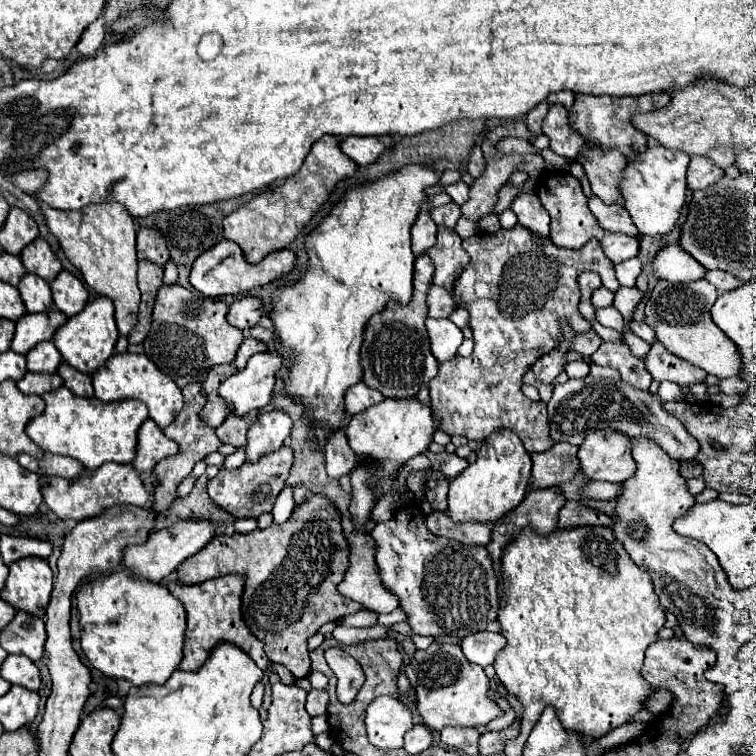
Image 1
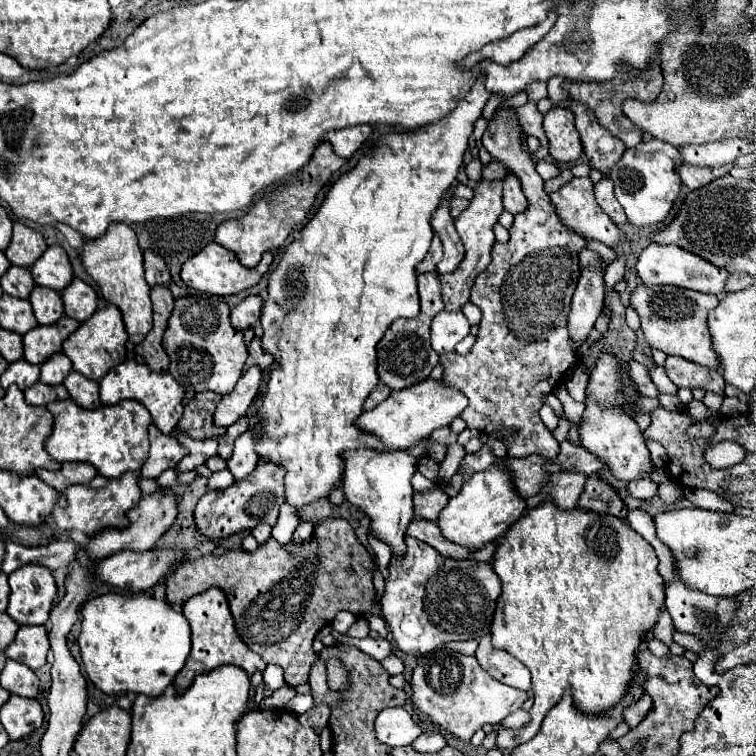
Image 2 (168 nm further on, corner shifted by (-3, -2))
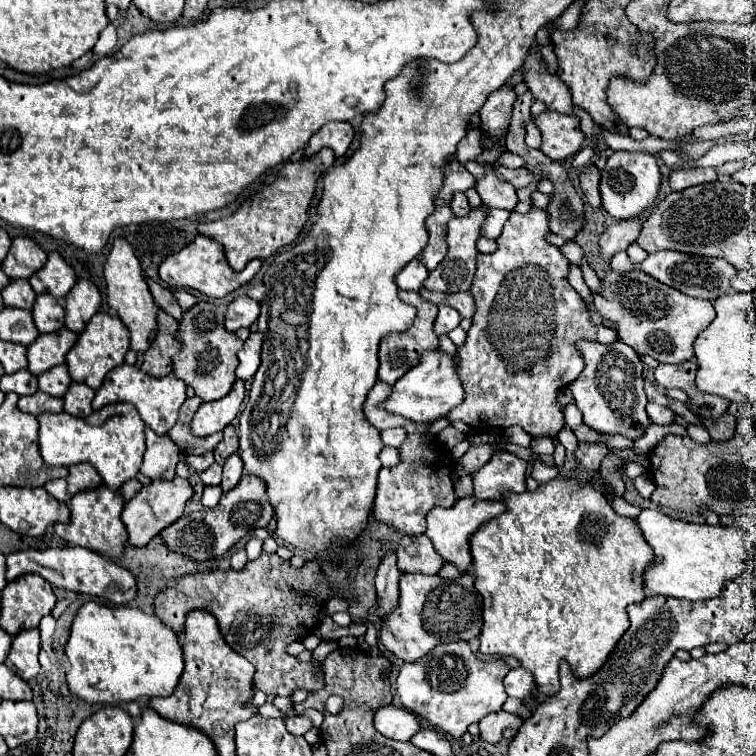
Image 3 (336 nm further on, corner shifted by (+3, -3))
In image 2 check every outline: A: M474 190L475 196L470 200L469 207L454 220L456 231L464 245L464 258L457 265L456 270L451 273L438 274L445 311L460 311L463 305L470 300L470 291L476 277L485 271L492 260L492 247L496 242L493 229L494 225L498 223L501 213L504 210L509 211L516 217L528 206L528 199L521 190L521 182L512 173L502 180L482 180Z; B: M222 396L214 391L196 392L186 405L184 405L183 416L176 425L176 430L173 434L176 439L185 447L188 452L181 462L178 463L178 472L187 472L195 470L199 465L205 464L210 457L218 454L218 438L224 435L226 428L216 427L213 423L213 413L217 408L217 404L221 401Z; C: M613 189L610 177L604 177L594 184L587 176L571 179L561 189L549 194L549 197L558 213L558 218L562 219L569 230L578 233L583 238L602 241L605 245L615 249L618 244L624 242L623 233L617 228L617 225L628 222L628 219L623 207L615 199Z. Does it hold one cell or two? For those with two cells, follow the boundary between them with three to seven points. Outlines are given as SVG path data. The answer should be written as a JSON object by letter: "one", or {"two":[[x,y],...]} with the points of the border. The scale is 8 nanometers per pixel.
{"A":{"two":[[502,180],[501,194],[504,209]]},"B":{"two":[[176,430],[196,439],[217,438]]},"C":{"two":[[594,184],[593,197],[596,203],[616,225]]}}

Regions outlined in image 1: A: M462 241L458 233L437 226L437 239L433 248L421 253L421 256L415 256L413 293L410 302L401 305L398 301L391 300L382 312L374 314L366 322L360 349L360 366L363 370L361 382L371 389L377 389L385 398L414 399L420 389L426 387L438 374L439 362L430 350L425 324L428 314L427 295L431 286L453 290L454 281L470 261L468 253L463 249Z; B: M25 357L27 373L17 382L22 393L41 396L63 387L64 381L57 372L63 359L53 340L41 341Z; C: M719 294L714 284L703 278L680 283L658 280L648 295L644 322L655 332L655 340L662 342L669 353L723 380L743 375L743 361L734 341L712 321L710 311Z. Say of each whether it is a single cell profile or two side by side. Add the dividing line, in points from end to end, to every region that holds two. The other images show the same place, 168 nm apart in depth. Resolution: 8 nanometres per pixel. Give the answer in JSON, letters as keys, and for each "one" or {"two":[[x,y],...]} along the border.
{"A":{"two":[[427,252],[433,266],[431,285]]},"B":{"two":[[27,371],[42,373],[56,372]]},"C":"one"}

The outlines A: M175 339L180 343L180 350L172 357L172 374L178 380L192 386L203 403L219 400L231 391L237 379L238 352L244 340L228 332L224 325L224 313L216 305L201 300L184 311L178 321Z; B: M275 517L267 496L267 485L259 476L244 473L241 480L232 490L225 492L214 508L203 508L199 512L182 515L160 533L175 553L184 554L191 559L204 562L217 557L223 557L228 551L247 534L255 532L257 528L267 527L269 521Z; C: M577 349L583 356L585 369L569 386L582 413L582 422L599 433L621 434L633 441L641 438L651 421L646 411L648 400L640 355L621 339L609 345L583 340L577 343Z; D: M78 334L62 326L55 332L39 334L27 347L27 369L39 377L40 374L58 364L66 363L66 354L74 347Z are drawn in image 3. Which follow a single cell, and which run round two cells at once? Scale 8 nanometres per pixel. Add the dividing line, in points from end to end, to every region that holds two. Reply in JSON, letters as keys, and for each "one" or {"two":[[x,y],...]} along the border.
{"A":"one","B":"one","C":"one","D":"one"}

